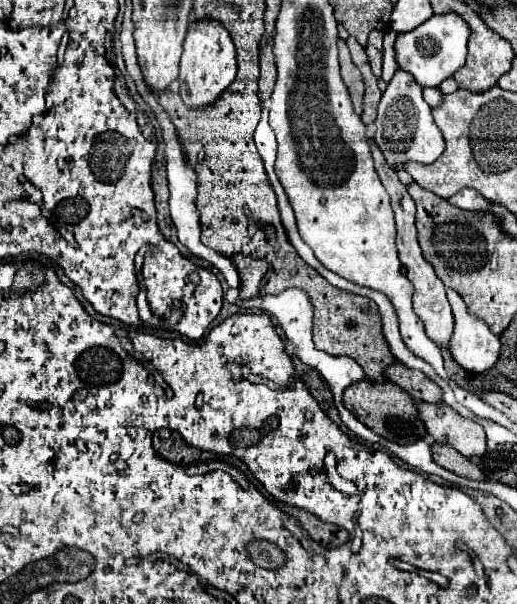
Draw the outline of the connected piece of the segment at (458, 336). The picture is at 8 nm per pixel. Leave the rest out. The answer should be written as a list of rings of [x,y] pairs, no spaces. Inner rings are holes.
[[[447,288],[447,298],[453,308],[455,321],[449,352],[453,360],[467,372],[483,374],[491,370],[499,358],[501,340],[491,334],[483,320],[469,314],[463,298]]]

